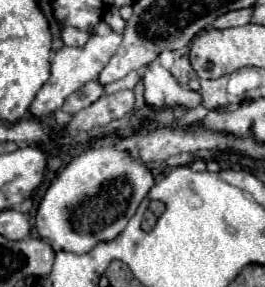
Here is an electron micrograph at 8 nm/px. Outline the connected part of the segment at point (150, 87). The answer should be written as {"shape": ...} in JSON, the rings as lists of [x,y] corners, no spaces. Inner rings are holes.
{"shape":[[[151,63],[143,71],[145,83],[145,101],[151,107],[163,107],[179,103],[187,109],[201,105],[201,95],[197,91],[181,87],[175,77],[171,77],[159,63]]]}

